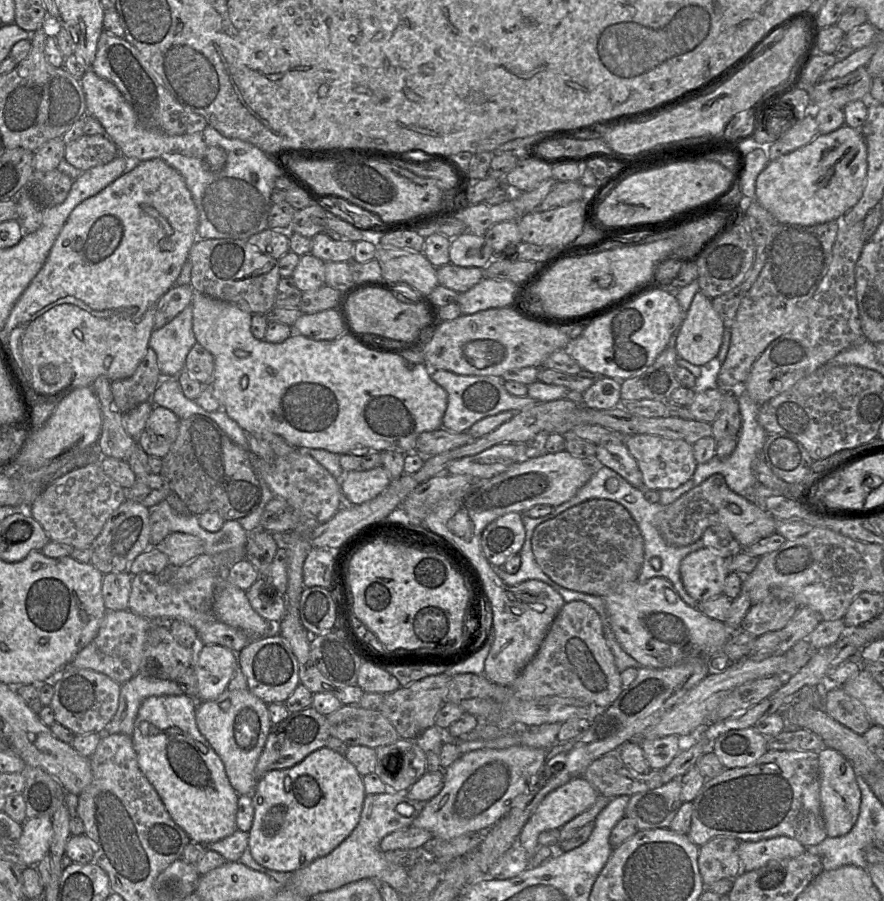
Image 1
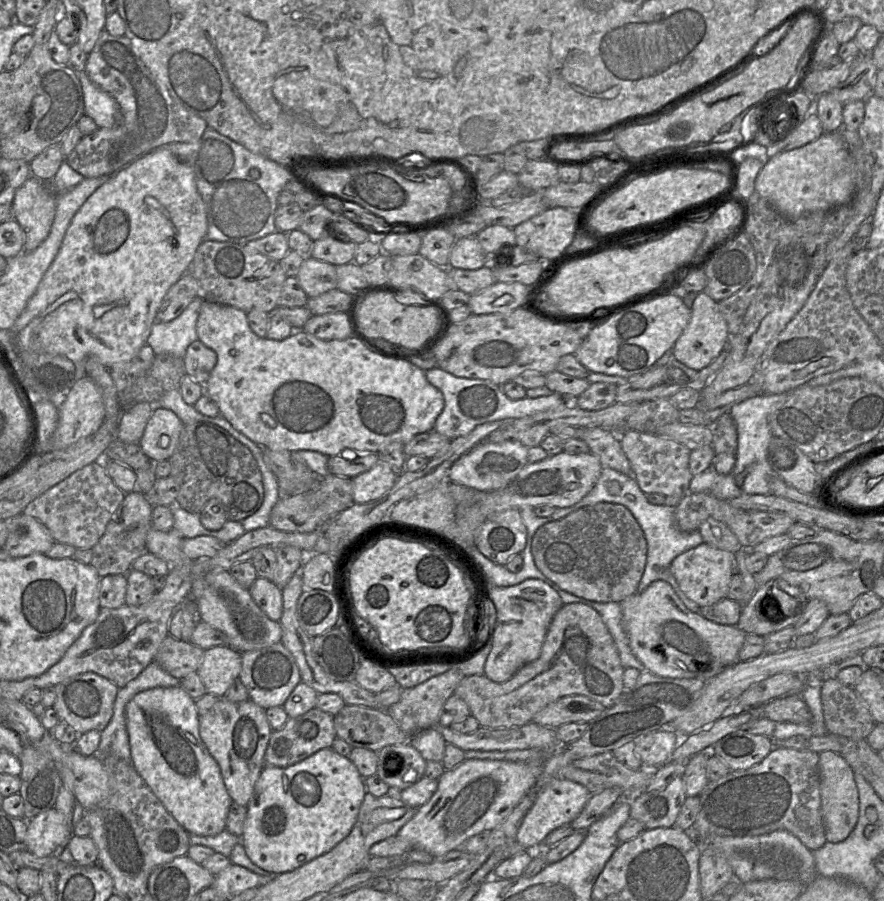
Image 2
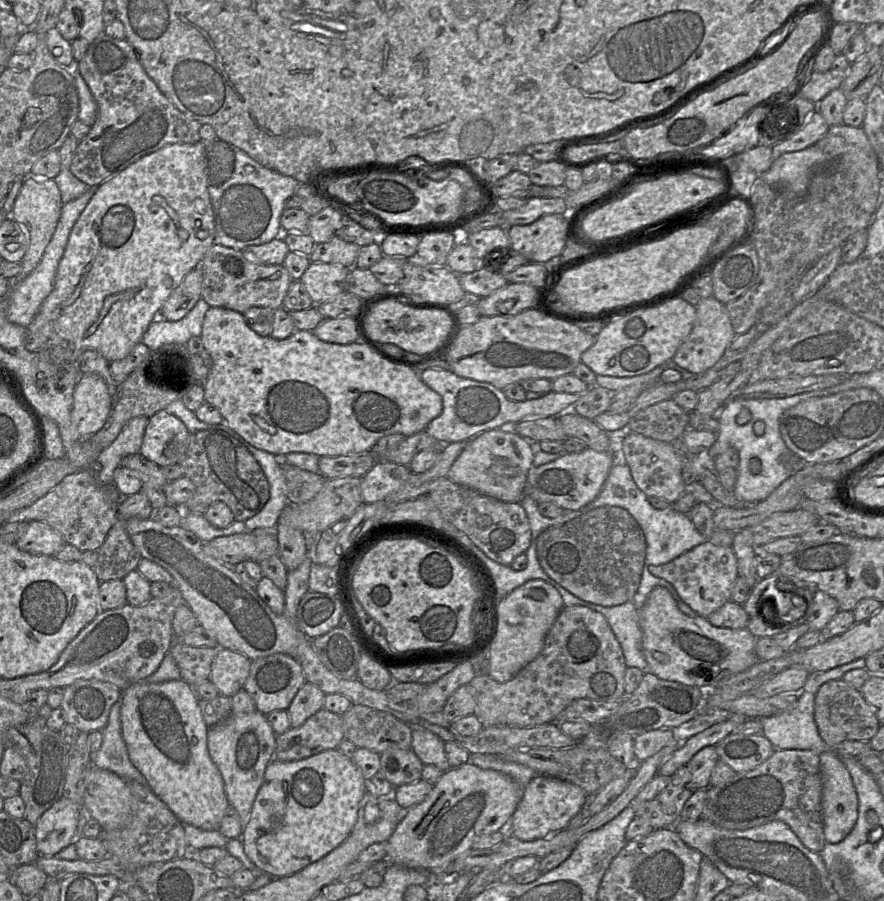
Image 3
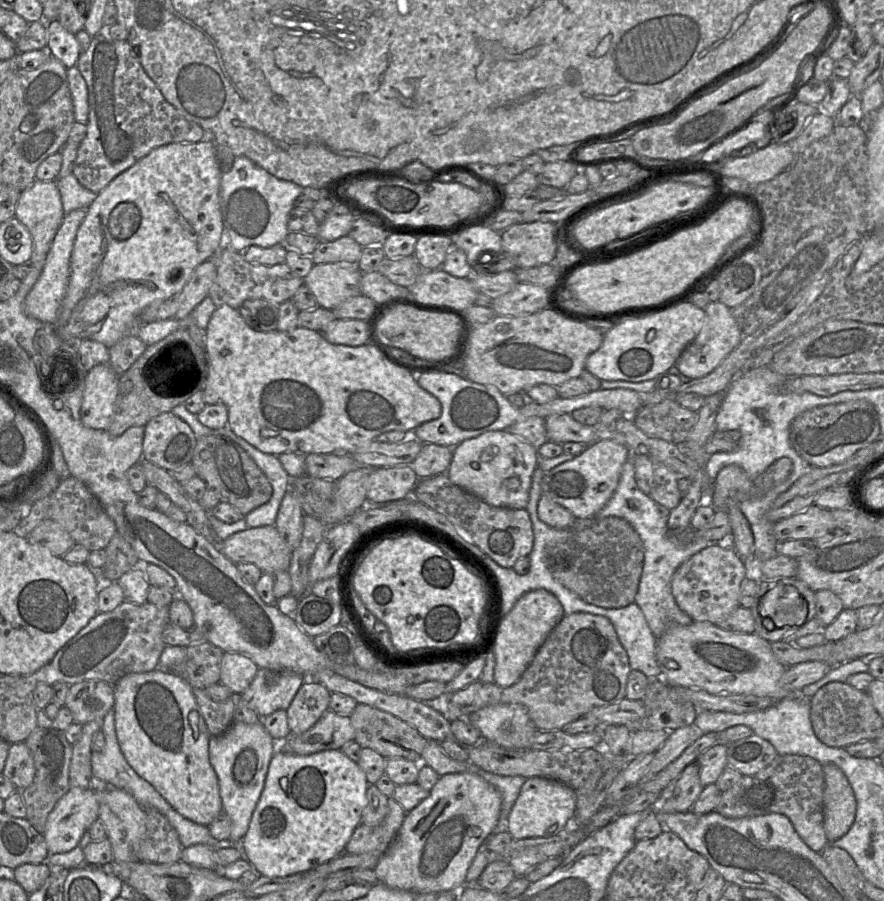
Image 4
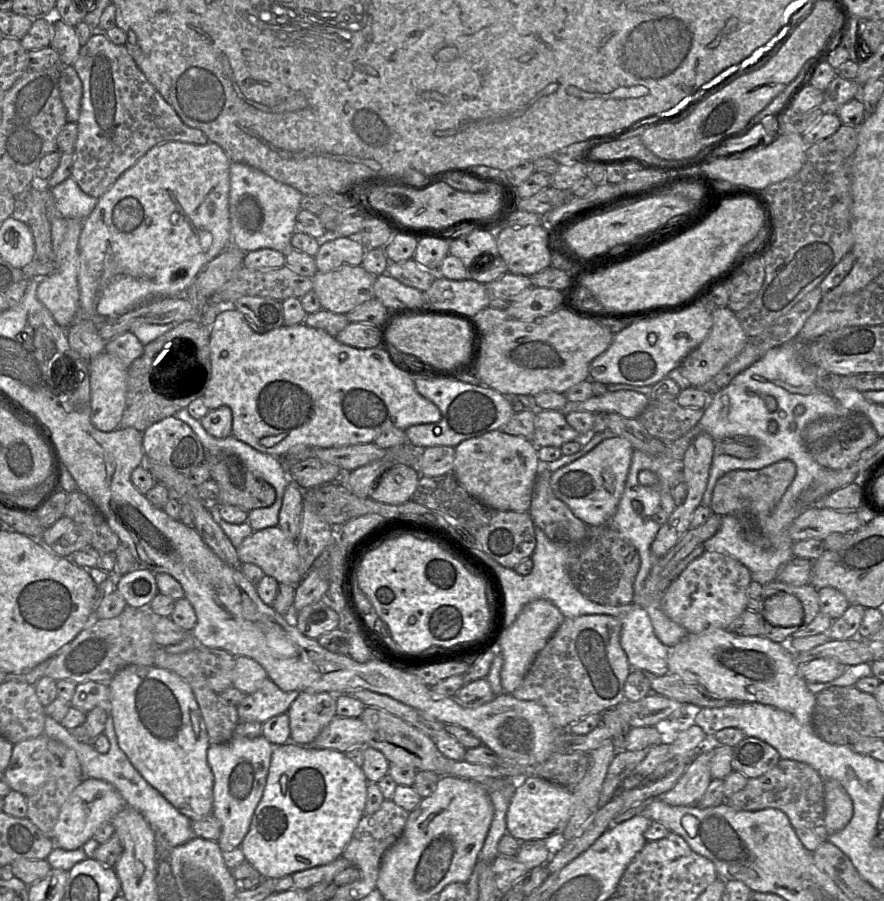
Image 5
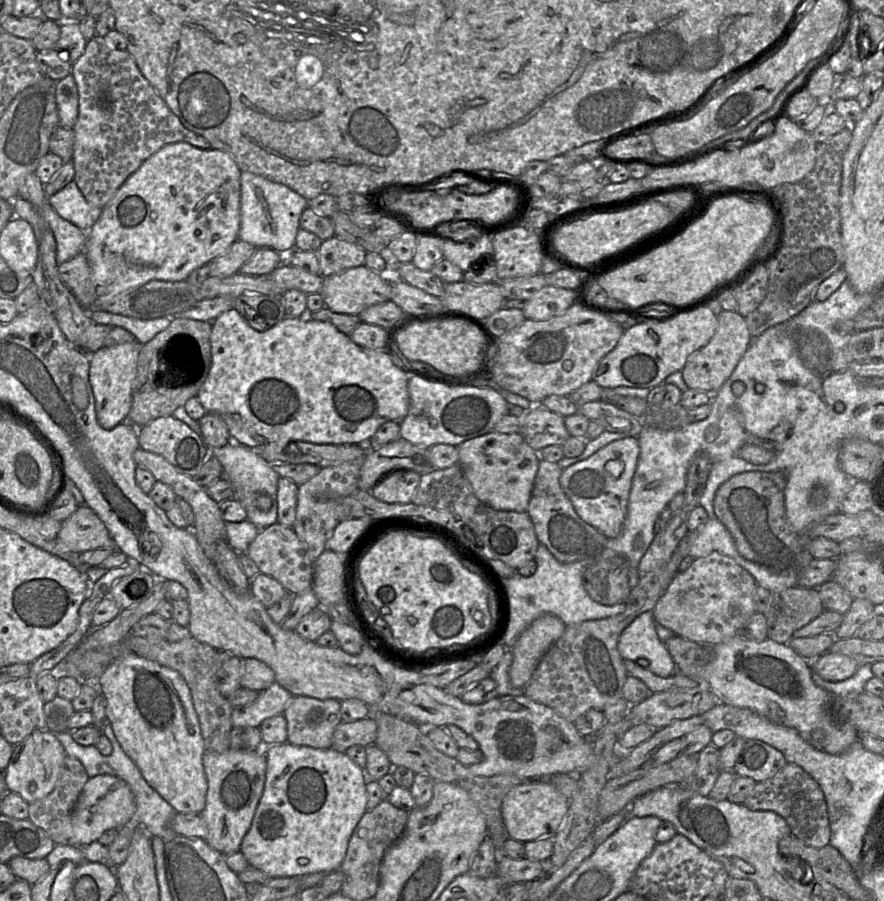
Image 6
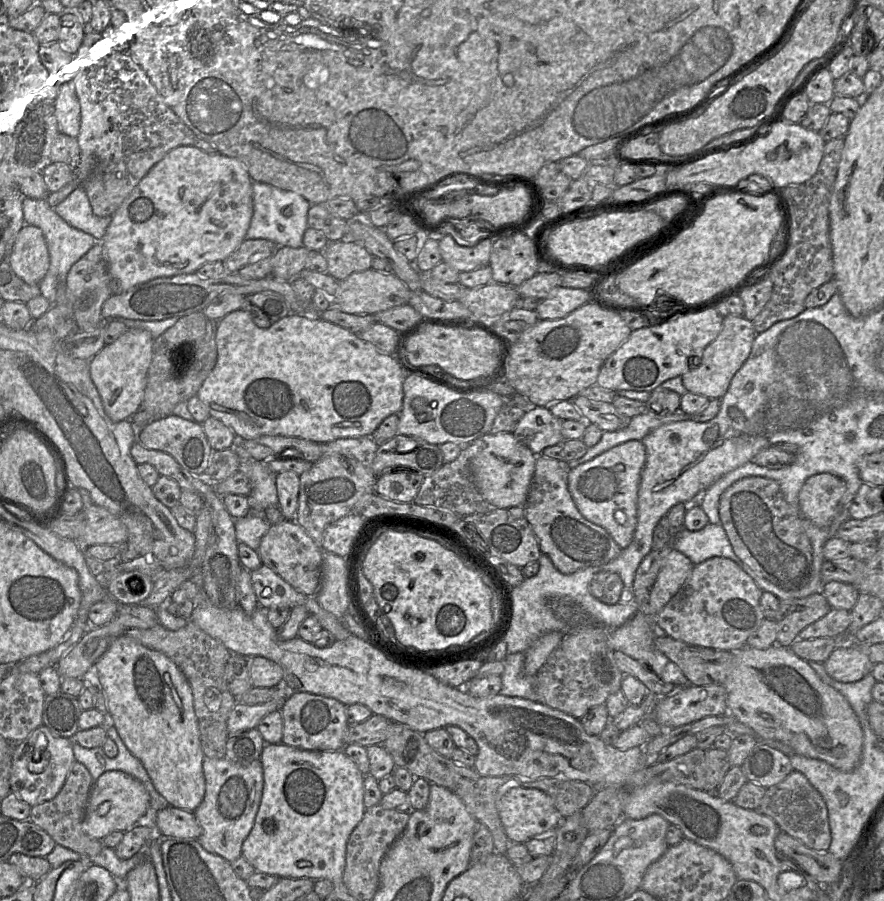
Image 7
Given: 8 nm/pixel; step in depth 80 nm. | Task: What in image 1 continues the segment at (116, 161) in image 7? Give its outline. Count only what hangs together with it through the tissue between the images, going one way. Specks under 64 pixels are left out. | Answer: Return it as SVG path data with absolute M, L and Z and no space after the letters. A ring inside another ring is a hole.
M103 29L90 69L118 88L135 111L139 121L147 128L167 135L180 136L202 132L208 126L202 115L185 109L174 99L149 66L143 62L139 51L124 38L118 38ZM82 135L65 144L65 159L81 171L110 163L119 155L116 144L106 135Z

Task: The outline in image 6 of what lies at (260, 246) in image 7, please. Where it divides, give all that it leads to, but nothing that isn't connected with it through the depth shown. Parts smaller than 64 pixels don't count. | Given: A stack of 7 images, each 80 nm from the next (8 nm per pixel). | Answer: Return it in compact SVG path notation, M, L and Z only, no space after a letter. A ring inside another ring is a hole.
M237 239L227 252L208 263L210 265L209 275L224 278L239 273L241 267L254 255L256 249L251 244Z

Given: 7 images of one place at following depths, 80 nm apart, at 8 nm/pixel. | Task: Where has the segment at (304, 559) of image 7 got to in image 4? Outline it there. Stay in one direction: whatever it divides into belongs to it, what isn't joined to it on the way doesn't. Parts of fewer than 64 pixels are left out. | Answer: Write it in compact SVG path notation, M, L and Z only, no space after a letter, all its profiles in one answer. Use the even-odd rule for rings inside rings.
M275 525L248 528L218 542L220 551L236 565L252 563L263 573L288 571L292 551Z

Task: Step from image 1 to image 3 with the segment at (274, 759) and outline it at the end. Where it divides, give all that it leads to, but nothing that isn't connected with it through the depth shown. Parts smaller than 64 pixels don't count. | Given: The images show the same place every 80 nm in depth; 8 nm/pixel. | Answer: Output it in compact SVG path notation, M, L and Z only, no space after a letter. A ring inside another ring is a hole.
M321 709L300 727L276 736L274 759L281 762L303 760L337 749L344 739L342 716Z

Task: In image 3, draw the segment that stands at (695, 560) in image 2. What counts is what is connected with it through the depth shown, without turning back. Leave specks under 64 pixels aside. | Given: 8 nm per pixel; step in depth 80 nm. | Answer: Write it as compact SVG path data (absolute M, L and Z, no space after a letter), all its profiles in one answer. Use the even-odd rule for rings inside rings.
M708 541L667 564L650 566L649 570L653 576L671 583L679 597L696 615L702 617L707 617L731 600L732 587L739 577L737 559L732 547L717 546Z

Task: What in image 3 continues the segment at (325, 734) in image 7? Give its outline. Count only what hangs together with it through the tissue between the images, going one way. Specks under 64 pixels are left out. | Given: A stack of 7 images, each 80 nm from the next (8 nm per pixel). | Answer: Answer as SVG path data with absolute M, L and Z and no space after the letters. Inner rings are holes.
M305 682L287 710L290 728L300 727L307 719L324 709L325 696L325 693L316 685Z

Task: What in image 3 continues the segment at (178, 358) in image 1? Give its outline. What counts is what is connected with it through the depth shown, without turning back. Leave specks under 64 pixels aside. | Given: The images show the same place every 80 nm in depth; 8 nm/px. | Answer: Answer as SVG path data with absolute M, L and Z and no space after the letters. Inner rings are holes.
M202 298L180 320L169 321L155 318L142 336L141 342L156 351L167 344L186 344L192 337L200 336L202 324L209 304Z

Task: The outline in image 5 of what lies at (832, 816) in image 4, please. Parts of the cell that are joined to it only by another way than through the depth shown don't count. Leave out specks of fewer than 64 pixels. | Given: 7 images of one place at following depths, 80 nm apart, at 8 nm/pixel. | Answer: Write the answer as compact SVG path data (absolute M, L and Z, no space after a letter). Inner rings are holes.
M837 780L824 781L824 803L828 835L845 828L853 816L853 801Z

